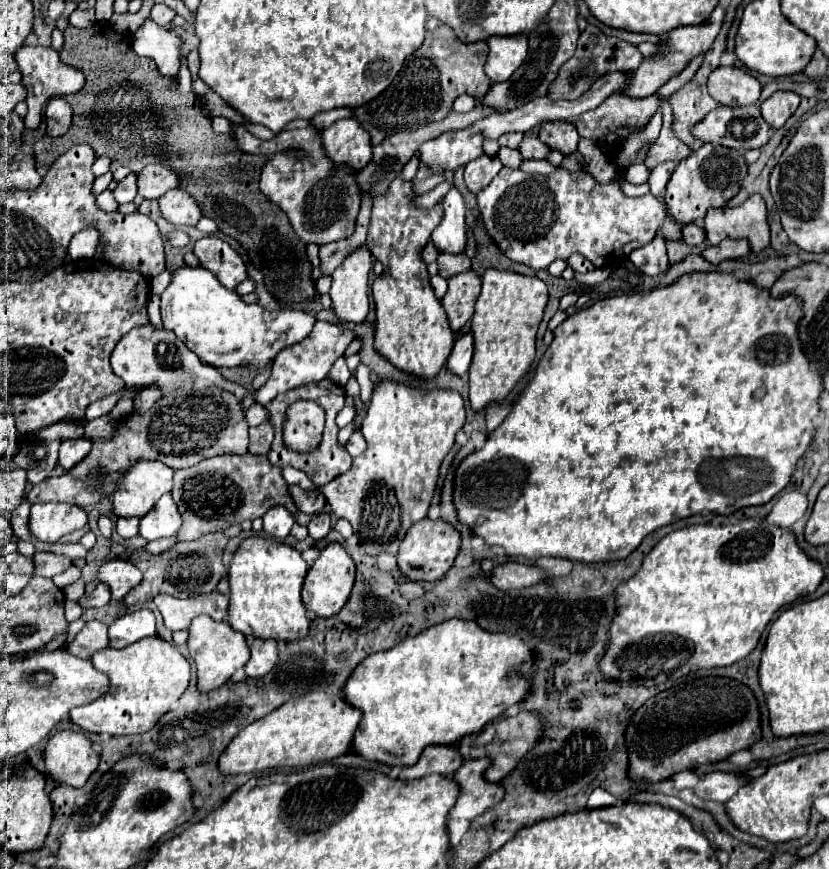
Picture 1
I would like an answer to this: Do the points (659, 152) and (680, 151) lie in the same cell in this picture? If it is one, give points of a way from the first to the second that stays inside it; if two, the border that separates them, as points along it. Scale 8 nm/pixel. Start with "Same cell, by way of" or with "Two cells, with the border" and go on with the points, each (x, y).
Same cell, by way of (681, 152)

